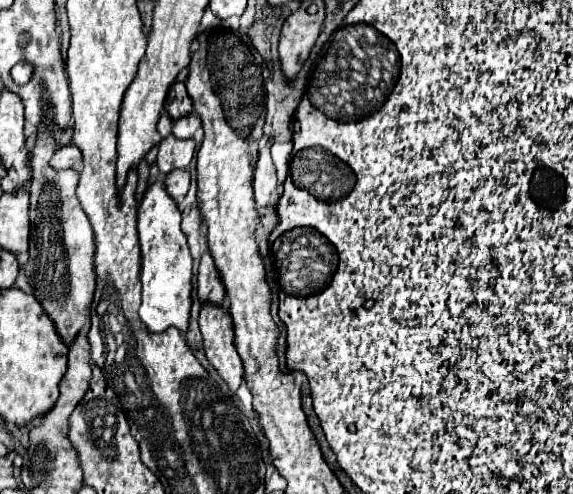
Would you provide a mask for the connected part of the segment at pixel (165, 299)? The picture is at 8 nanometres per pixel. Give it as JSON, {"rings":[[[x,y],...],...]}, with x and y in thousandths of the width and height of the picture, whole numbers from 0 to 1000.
{"rings":[[[271,364],[250,393],[239,425],[239,474],[246,502],[246,623],[243,644],[264,672],[284,672],[295,660],[326,672],[333,623],[333,514],[326,482],[316,470],[316,429],[291,393],[284,364]]]}

